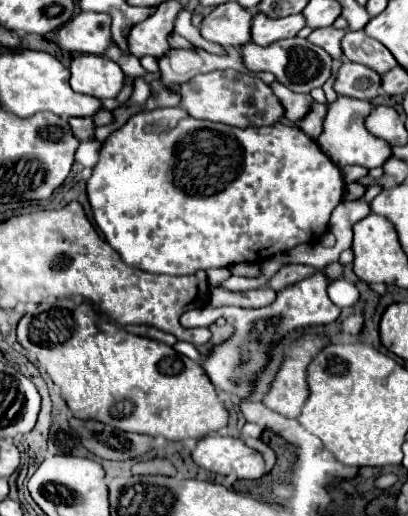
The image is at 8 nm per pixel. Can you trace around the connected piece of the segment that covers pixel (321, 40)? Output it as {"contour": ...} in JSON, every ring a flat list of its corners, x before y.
{"contour":[[320,28,320,30,314,30,310,36,308,36,308,40,310,42,314,42,316,46,320,46,320,48,324,48,334,60,338,60,338,58,342,58,342,46,340,46,340,42,342,42,342,36,346,34,346,30,336,30,336,28]]}

